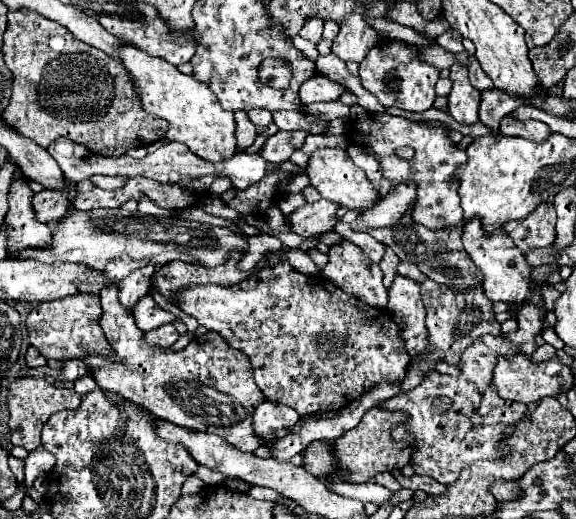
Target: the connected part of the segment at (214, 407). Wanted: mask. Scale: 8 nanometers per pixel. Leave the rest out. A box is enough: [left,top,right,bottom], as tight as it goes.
[83,284,265,452]

